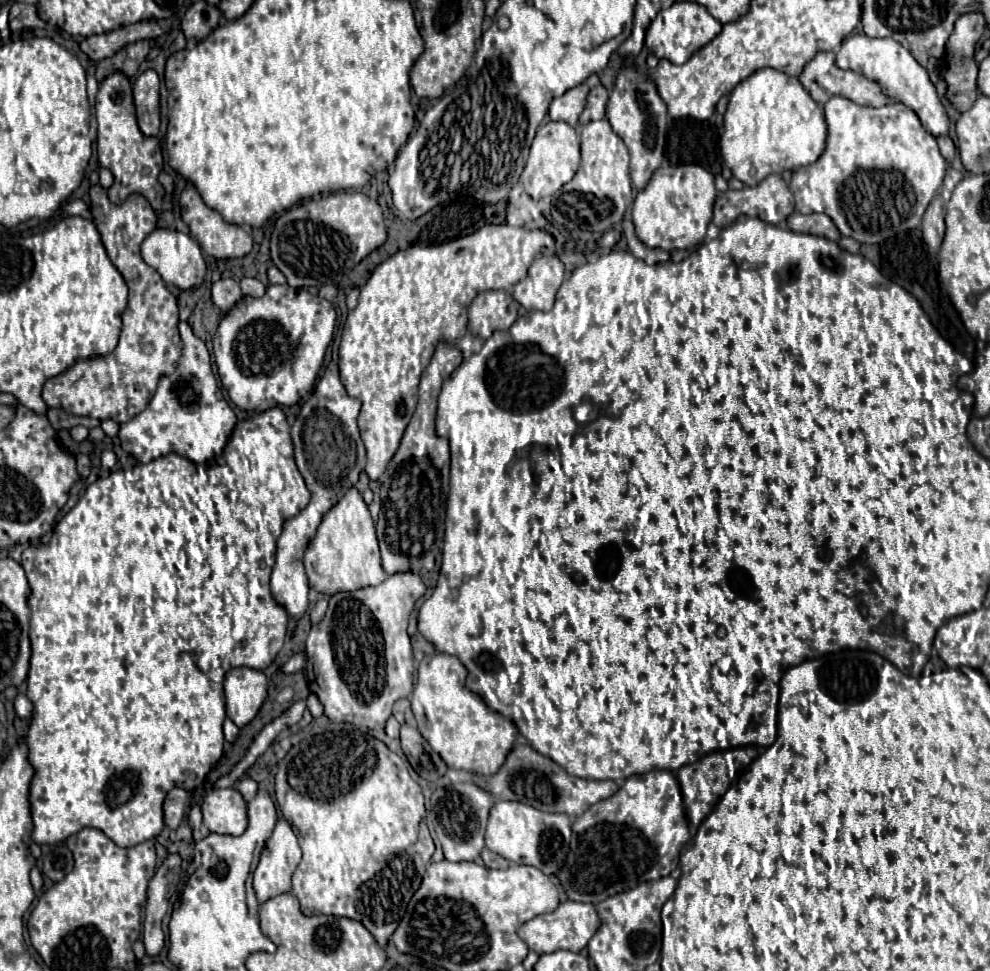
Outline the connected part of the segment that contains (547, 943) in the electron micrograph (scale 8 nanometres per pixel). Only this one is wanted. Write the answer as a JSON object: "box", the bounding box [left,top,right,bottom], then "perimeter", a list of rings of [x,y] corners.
{"box":[519,900,601,954],"perimeter":[[[563,900],[553,912],[539,914],[539,916],[531,918],[529,922],[525,922],[519,928],[519,936],[525,940],[529,950],[533,950],[537,954],[547,954],[547,952],[555,952],[555,950],[581,952],[587,946],[589,938],[597,932],[599,924],[601,924],[601,920],[599,920],[593,904],[581,904],[581,902]]]}

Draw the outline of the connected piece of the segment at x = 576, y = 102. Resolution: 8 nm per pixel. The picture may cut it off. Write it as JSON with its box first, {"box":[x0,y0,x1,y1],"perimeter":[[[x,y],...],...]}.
{"box":[549,82,591,128],"perimeter":[[[583,82],[579,84],[577,88],[571,88],[569,92],[565,92],[563,96],[559,98],[553,98],[551,104],[549,104],[549,118],[551,120],[561,120],[561,122],[567,122],[571,124],[573,128],[577,128],[579,124],[579,114],[583,112],[585,108],[585,102],[587,102],[587,94],[591,90],[591,82]]]}

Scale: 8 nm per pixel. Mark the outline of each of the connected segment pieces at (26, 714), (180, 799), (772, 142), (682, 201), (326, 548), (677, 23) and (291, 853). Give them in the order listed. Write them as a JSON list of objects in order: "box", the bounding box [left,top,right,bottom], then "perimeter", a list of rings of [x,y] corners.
[{"box":[15,694,33,720],"perimeter":[[[19,694],[15,698],[15,714],[29,720],[31,718],[31,712],[33,712],[33,704],[29,702],[29,698],[25,694]]]},{"box":[163,786,187,830],"perimeter":[[[175,786],[167,792],[165,802],[163,802],[163,820],[167,828],[171,830],[179,828],[185,816],[185,804],[187,804],[187,792],[183,788]]]},{"box":[721,68,827,186],"perimeter":[[[773,68],[757,70],[735,86],[729,96],[723,128],[721,156],[733,176],[747,186],[759,184],[769,174],[813,164],[821,156],[827,138],[823,108],[795,76]]]},{"box":[633,160,717,252],"perimeter":[[[665,160],[649,180],[647,188],[637,194],[633,204],[633,224],[641,242],[649,248],[667,252],[689,250],[703,242],[713,218],[717,190],[713,174],[696,164],[672,165]]]},{"box":[303,488,385,594],"perimeter":[[[349,488],[347,494],[325,514],[303,562],[309,586],[321,594],[353,592],[367,586],[377,586],[385,580],[373,518],[357,488]]]},{"box":[645,2,721,64],"perimeter":[[[677,2],[673,6],[669,6],[667,10],[659,12],[651,22],[646,31],[645,45],[658,59],[665,58],[673,64],[683,64],[689,60],[691,54],[695,54],[699,48],[709,44],[709,40],[713,40],[713,36],[717,36],[717,32],[721,32],[721,22],[713,20],[713,16],[709,16],[709,12],[705,12],[705,8],[701,8],[701,4]]]},{"box":[253,820,301,902],"perimeter":[[[279,820],[253,872],[253,890],[259,902],[291,890],[291,876],[301,860],[301,848],[287,820]]]}]

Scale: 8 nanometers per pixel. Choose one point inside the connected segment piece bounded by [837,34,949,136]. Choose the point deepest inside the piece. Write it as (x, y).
(902, 78)

